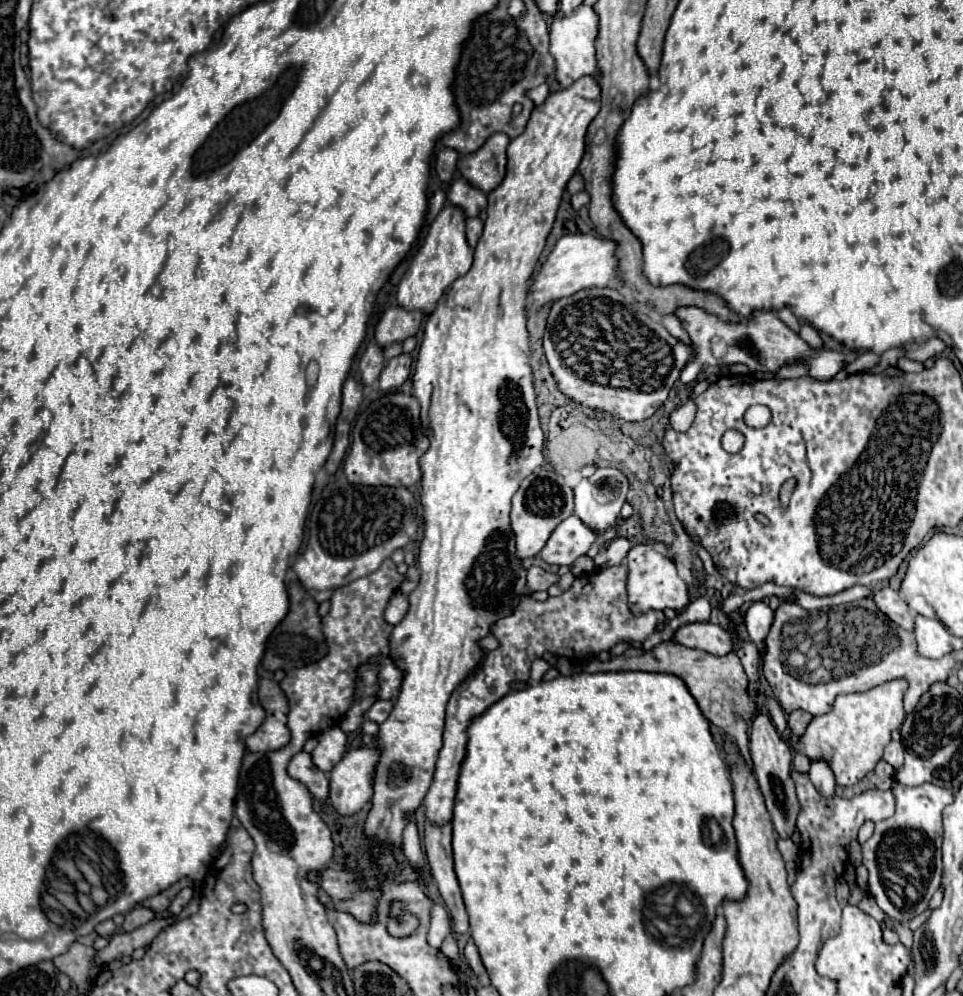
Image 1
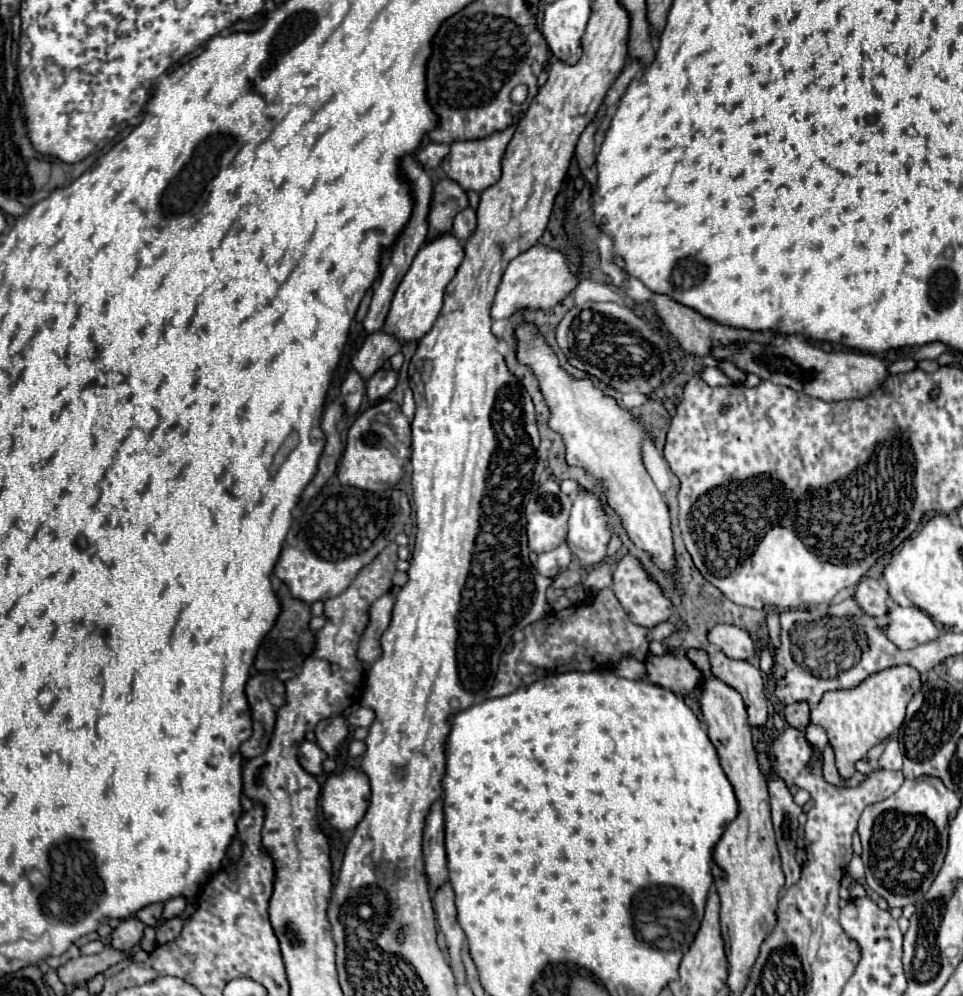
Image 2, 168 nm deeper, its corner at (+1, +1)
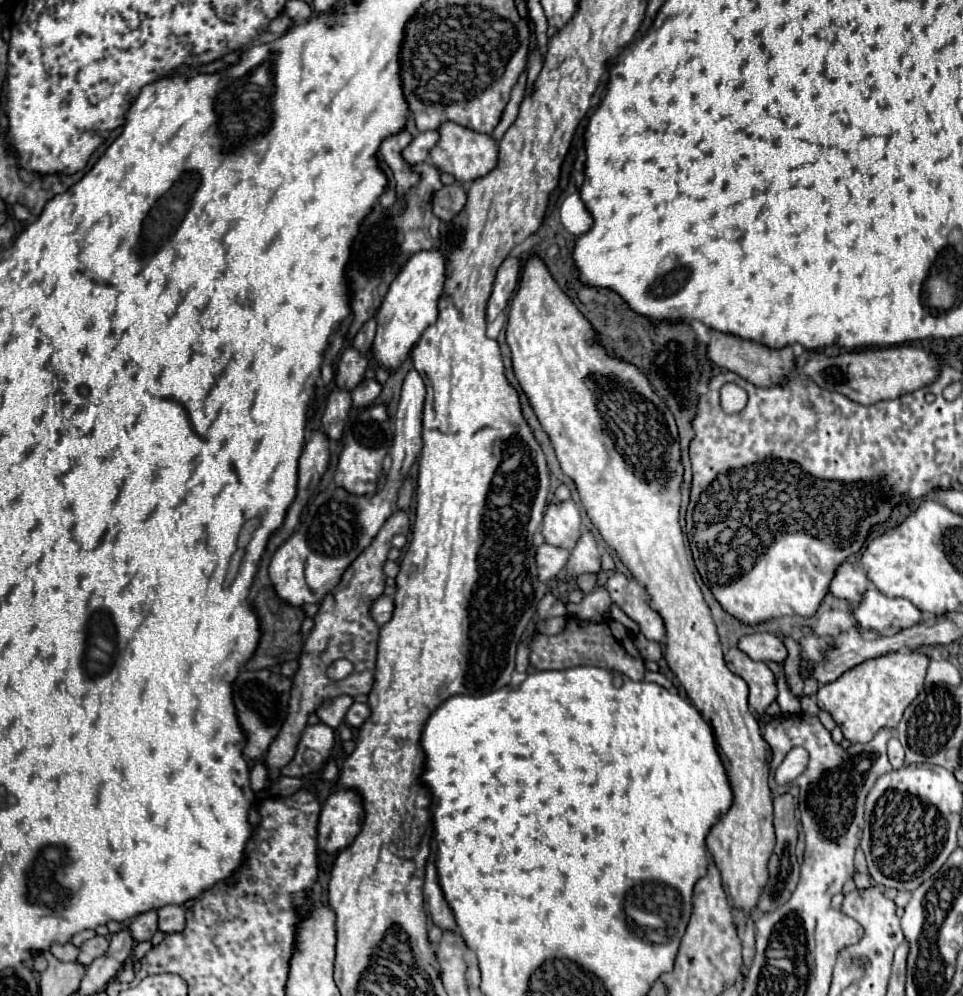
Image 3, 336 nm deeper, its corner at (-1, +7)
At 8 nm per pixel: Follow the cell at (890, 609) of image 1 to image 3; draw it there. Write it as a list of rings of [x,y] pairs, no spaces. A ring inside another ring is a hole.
[[[845,561],[843,565],[839,565],[839,569],[835,573],[829,593],[833,593],[839,599],[847,599],[851,603],[857,603],[863,599],[867,587],[869,587],[869,577],[867,577],[865,569]]]

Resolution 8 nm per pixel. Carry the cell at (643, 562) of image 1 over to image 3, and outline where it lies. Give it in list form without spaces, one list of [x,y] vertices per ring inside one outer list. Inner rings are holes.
[[[615,571],[607,581],[607,591],[613,603],[617,603],[633,621],[639,623],[643,635],[651,641],[661,641],[665,635],[665,625],[661,615],[649,605],[647,589],[627,575]]]

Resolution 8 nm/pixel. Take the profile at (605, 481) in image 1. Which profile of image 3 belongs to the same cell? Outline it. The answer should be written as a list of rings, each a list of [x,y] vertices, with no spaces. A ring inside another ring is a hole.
[[[581,529],[581,537],[571,551],[565,575],[569,579],[581,573],[597,573],[601,569],[601,553],[595,535],[589,529]]]

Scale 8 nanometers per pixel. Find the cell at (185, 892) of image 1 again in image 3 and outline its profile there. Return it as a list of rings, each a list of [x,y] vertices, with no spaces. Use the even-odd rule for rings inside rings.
[[[165,905],[159,911],[159,929],[163,933],[175,933],[185,925],[185,909],[181,905]]]

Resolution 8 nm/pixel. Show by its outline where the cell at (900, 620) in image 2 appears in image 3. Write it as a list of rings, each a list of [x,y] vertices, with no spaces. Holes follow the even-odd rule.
[[[869,587],[867,593],[863,595],[863,601],[855,607],[855,619],[859,627],[863,629],[873,629],[873,631],[885,631],[891,627],[897,629],[909,629],[921,623],[921,611],[907,599],[889,599],[883,593],[879,593],[875,587]]]

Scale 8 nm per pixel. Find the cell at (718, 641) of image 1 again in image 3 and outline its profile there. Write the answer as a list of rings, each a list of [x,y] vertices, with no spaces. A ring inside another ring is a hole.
[[[753,633],[739,639],[737,647],[755,661],[775,661],[781,663],[787,657],[787,649],[777,635]]]

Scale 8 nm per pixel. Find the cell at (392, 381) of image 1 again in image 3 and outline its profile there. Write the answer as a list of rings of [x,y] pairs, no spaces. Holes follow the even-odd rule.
[[[365,379],[365,381],[361,381],[353,391],[351,391],[351,399],[353,399],[353,405],[355,407],[367,407],[367,405],[371,405],[375,399],[377,399],[377,395],[381,393],[381,383],[377,381],[377,379]]]

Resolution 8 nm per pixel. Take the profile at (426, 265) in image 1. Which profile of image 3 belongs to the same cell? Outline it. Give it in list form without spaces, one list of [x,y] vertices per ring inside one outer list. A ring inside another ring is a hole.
[[[439,249],[419,251],[415,253],[395,281],[389,287],[385,301],[377,311],[377,335],[373,341],[373,357],[379,365],[397,369],[413,345],[419,341],[421,333],[437,321],[437,303],[443,293],[443,285],[447,279],[447,259]]]

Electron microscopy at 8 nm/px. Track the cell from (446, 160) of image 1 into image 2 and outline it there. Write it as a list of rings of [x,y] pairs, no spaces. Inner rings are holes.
[[[429,143],[429,145],[425,145],[423,149],[417,151],[417,161],[425,169],[433,169],[443,161],[443,157],[447,153],[449,153],[449,145],[445,145],[445,143]]]

